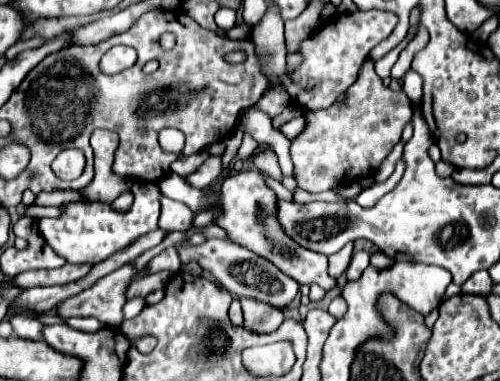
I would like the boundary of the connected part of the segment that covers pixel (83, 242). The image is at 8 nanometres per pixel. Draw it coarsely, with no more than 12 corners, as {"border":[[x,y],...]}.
{"border":[[135,181],[129,213],[69,203],[39,219],[69,263],[99,263],[157,229],[161,193]]}

